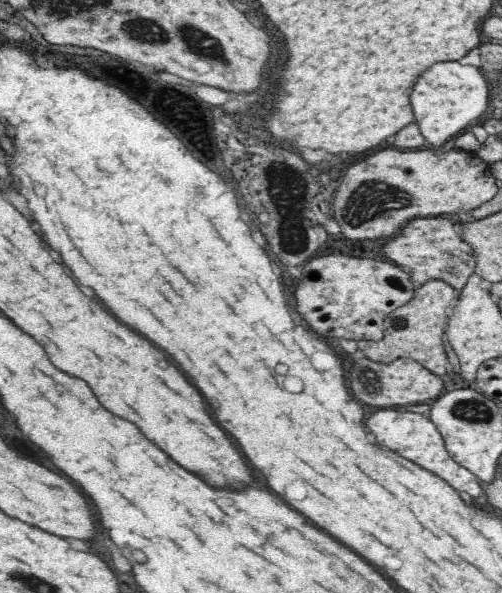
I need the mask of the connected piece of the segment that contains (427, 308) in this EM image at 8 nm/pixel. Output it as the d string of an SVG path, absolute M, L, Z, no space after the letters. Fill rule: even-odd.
M430 279L416 288L415 295L404 306L387 314L384 319L384 336L379 341L361 340L358 348L365 357L377 363L389 363L397 358L411 358L423 364L437 376L449 371L447 354L443 348L443 334L457 290L443 280Z

